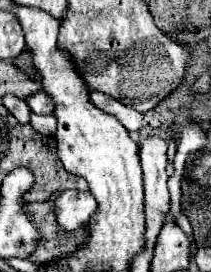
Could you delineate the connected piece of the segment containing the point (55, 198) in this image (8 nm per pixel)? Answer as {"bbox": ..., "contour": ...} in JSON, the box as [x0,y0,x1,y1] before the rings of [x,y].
{"bbox":[48,189,98,233],"contour":[[[74,189],[56,191],[48,199],[48,203],[54,209],[54,217],[56,217],[60,231],[66,231],[66,233],[86,225],[90,215],[98,207],[92,193],[82,193],[82,191],[74,191]]]}

